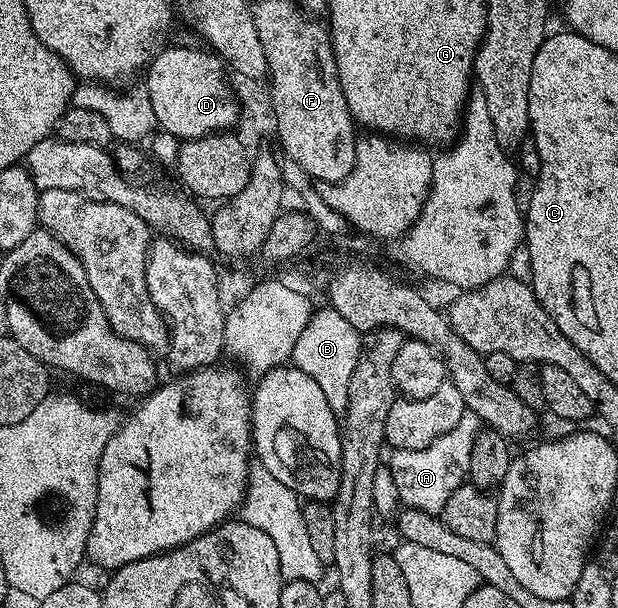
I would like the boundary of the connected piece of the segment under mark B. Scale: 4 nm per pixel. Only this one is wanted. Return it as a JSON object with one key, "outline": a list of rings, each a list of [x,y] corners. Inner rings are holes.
{"outline":[[[323,306],[323,310],[315,309],[311,313],[308,328],[304,328],[296,342],[292,366],[316,380],[335,414],[342,416],[348,408],[348,384],[352,384],[352,372],[362,351],[362,334],[352,328],[352,324],[348,324],[333,306]]]}

